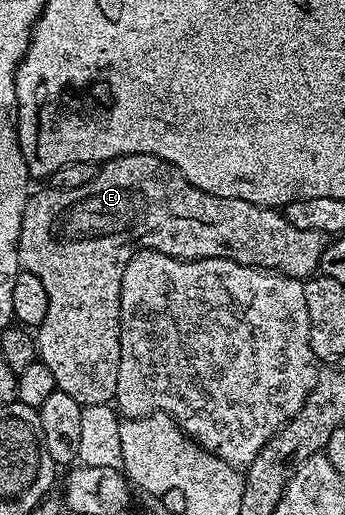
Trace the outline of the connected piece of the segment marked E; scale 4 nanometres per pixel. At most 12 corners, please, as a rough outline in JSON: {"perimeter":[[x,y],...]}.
{"perimeter":[[126,154],[28,197],[37,358],[115,402],[135,250],[306,280],[328,235]]}

